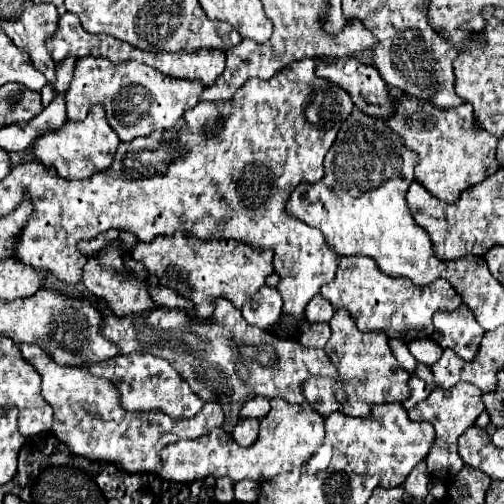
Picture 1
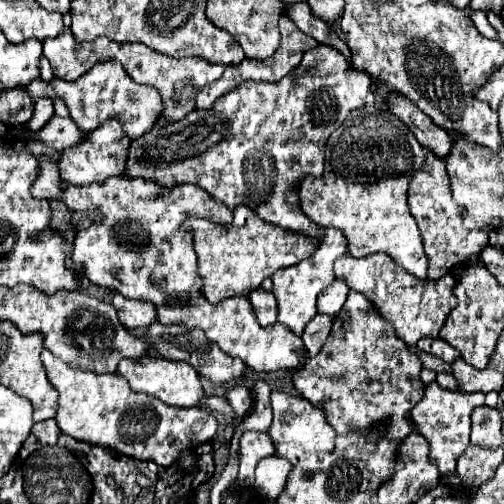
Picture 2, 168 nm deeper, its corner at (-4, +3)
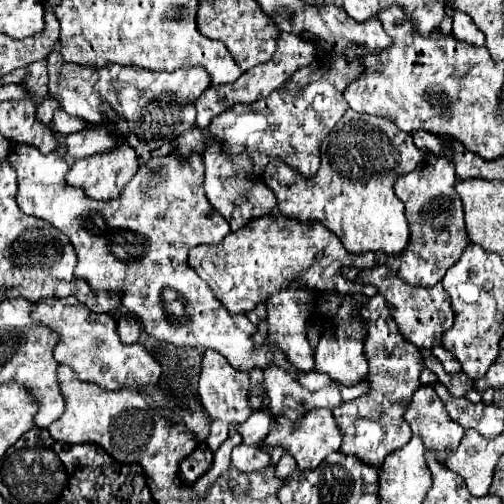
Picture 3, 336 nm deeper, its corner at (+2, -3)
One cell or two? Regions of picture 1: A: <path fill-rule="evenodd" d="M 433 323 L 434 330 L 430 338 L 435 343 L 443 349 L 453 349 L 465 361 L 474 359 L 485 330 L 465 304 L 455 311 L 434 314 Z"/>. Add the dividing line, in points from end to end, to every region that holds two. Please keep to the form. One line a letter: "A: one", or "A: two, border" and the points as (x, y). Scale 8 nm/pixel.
A: one

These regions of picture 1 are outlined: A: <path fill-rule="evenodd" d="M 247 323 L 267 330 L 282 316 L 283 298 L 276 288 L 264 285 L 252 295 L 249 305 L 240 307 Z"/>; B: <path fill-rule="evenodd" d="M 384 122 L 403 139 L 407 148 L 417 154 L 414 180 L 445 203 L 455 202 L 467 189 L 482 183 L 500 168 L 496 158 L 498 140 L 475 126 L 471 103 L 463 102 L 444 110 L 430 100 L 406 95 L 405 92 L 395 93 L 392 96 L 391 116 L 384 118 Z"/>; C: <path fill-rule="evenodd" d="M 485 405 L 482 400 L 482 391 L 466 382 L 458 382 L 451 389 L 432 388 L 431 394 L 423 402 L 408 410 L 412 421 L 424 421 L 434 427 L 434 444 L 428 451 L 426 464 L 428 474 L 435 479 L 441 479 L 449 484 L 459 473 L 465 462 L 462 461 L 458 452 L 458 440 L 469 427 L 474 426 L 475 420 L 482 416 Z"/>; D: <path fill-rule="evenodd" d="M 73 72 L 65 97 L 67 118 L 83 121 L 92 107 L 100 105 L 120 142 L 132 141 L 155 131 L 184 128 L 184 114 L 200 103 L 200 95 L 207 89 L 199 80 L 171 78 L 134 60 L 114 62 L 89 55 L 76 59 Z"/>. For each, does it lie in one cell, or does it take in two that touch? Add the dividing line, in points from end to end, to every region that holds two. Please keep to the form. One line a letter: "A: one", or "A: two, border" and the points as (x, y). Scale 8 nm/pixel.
A: one
B: one
C: one
D: one

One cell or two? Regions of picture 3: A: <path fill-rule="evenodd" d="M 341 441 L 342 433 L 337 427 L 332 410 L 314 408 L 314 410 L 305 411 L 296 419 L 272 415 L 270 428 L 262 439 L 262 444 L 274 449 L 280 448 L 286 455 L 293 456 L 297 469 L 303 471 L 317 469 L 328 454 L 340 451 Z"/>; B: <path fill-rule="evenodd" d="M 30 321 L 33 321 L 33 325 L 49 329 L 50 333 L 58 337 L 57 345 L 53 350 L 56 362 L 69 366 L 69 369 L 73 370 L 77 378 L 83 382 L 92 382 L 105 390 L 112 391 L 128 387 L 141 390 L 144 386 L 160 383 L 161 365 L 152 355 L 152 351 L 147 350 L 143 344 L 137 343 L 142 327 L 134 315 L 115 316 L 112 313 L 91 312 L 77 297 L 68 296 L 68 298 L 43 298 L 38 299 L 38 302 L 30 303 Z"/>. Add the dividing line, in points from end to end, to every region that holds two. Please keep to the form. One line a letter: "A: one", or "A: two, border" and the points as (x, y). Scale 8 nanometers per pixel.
A: one
B: two, border (117, 316), (115, 319), (115, 329), (119, 338), (125, 343), (136, 343)

